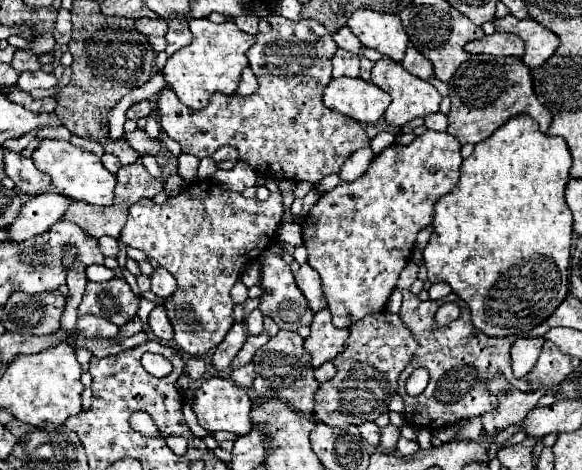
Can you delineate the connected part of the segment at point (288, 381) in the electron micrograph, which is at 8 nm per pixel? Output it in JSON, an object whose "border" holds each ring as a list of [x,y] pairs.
{"border":[[[280,330],[274,338],[268,340],[266,346],[262,346],[252,360],[256,368],[254,378],[254,392],[262,398],[278,398],[288,404],[288,408],[294,408],[302,414],[314,412],[314,394],[320,386],[320,382],[314,376],[314,366],[310,364],[310,354],[304,348],[304,340],[296,332]]]}

